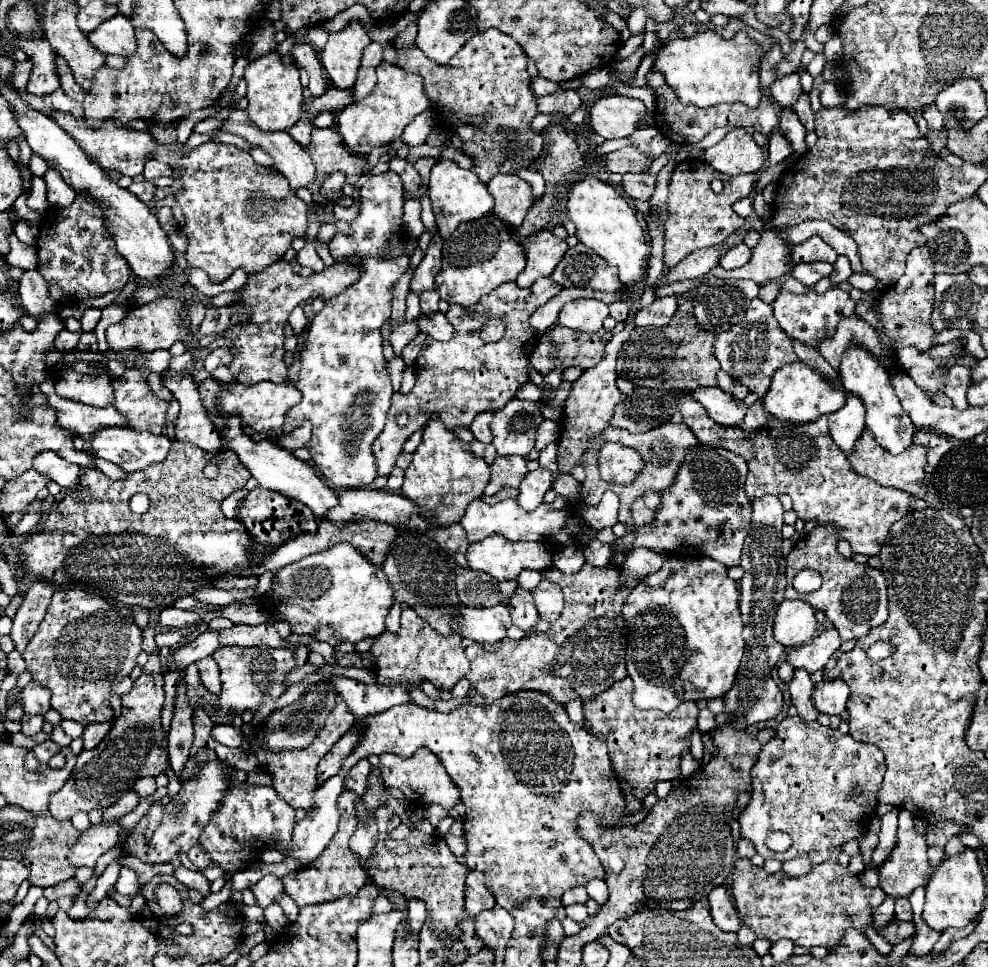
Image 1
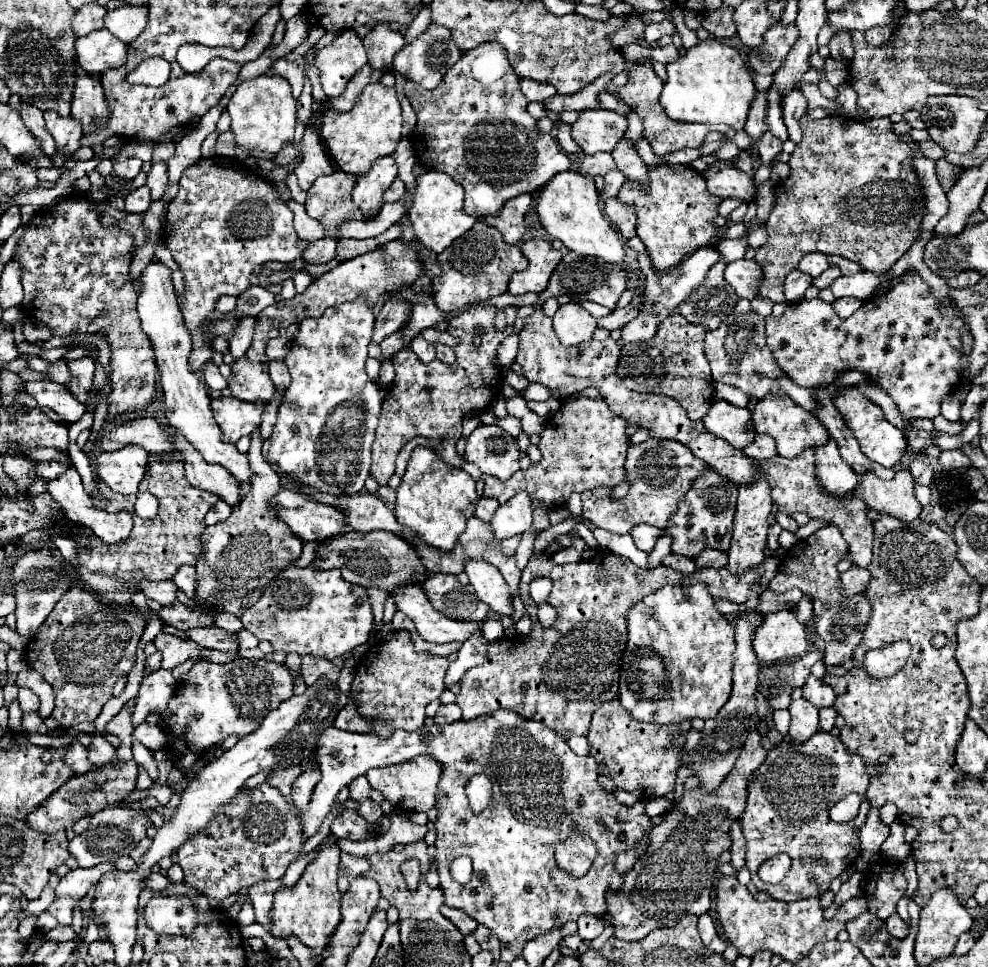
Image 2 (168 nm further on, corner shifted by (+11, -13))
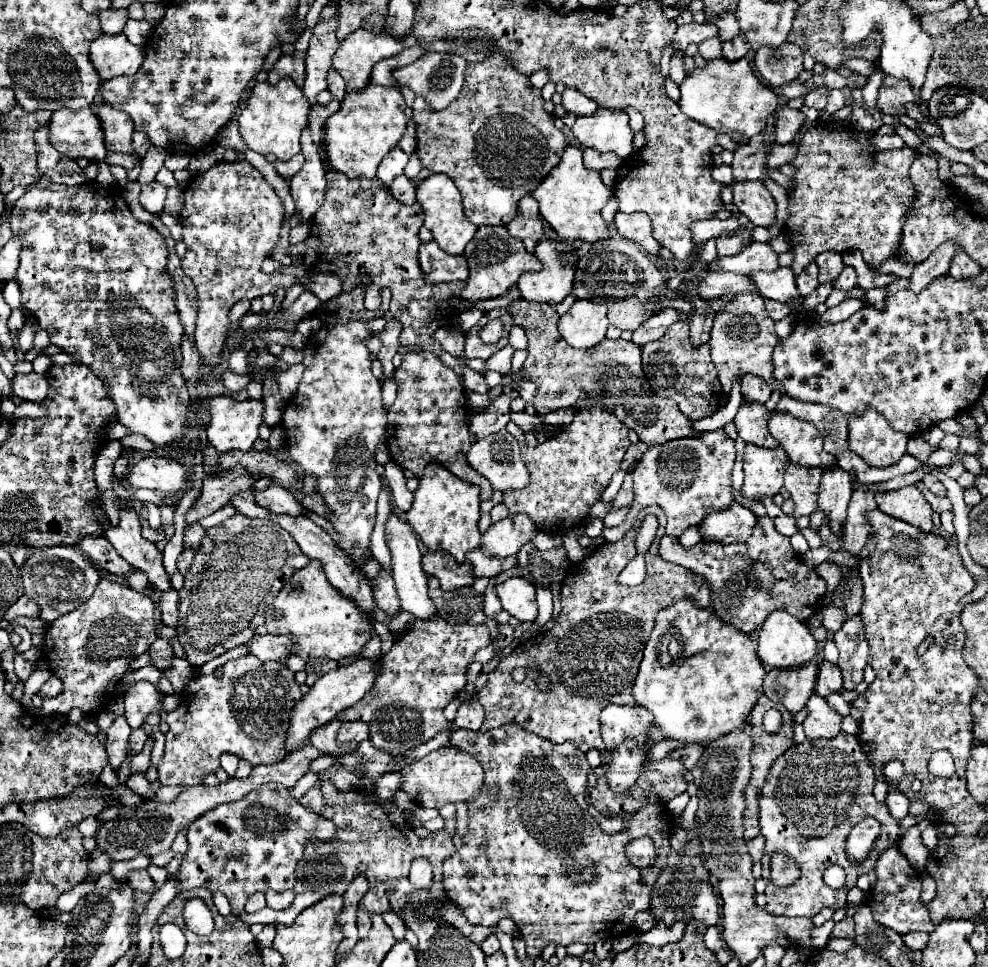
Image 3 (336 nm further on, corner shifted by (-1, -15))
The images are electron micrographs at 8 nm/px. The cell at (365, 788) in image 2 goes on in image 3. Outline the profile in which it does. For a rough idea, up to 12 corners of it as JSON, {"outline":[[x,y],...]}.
{"outline":[[400,772],[384,774],[374,794],[390,800],[400,790]]}

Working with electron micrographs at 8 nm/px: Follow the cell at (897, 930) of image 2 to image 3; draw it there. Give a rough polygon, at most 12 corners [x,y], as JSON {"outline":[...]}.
{"outline":[[908,932],[902,936],[912,950],[926,946],[926,932]]}

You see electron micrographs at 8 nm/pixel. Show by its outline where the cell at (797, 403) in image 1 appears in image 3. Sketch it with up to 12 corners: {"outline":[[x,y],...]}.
{"outline":[[774,412],[768,430],[792,462],[830,468],[814,424]]}

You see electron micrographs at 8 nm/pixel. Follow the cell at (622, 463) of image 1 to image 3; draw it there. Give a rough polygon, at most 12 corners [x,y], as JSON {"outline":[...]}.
{"outline":[[582,408],[544,444],[520,449],[526,490],[512,514],[562,534],[620,470],[628,428]]}

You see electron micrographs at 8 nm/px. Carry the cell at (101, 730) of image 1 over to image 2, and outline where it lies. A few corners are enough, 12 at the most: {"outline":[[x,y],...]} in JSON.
{"outline":[[96,734],[88,748],[94,766],[114,764],[116,750],[104,736]]}

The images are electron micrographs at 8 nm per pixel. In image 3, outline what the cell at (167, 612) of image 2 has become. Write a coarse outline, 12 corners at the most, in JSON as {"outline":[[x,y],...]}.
{"outline":[[178,592],[162,594],[162,620],[178,626]]}

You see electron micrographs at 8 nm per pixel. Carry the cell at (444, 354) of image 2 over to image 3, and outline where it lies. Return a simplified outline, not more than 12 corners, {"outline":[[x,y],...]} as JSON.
{"outline":[[456,356],[464,386],[486,394],[490,388],[484,376],[468,368],[464,356]]}

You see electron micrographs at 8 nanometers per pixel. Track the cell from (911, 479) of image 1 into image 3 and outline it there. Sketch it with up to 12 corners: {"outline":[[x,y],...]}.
{"outline":[[916,486],[876,494],[884,514],[932,532],[932,508]]}

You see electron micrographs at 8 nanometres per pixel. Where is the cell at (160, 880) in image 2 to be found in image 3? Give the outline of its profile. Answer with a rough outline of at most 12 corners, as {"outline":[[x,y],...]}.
{"outline":[[146,870],[130,872],[126,882],[142,892],[154,892],[156,884]]}

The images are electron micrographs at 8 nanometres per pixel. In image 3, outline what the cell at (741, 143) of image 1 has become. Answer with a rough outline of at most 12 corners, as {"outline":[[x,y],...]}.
{"outline":[[760,180],[732,182],[734,206],[770,226],[776,202]]}

